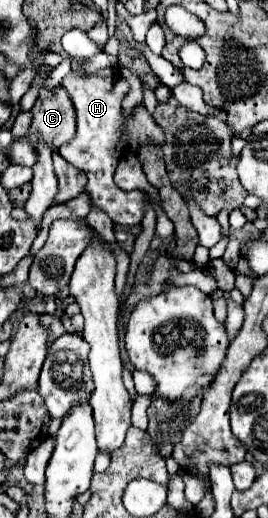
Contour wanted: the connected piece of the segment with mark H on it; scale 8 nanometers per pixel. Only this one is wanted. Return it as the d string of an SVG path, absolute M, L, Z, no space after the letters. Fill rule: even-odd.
M116 67L100 69L98 73L90 77L70 73L64 77L62 83L68 89L68 95L72 97L72 103L76 105L78 129L76 129L74 139L64 143L58 149L58 153L74 167L88 173L86 193L90 193L92 205L98 205L100 209L104 209L110 215L110 219L122 227L140 225L142 215L144 215L144 201L142 201L144 193L122 191L114 183L116 165L122 153L126 151L124 145L120 145L120 103L124 95L128 93L128 83L120 77L120 71Z

